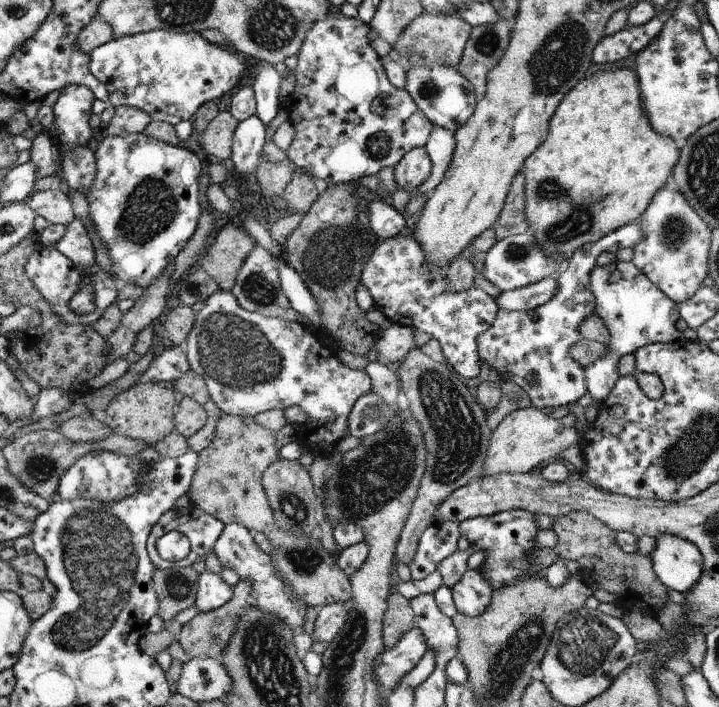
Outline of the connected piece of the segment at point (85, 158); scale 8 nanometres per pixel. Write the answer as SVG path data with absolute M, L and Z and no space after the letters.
M78 146L62 154L62 172L70 189L87 195L97 171L95 153L88 146Z

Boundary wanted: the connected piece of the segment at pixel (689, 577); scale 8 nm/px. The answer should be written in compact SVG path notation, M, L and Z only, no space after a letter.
M668 533L655 539L650 557L656 576L668 589L685 594L701 575L703 556L700 549L692 541Z

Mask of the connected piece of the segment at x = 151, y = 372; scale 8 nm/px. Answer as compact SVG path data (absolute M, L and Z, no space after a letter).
M173 345L163 349L159 357L148 365L146 372L137 382L154 381L173 385L174 381L180 379L188 370L190 365L185 346Z

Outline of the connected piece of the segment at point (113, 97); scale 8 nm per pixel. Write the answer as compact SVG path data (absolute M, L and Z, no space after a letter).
M156 29L137 35L113 38L94 50L89 69L102 84L108 85L109 102L114 108L131 106L147 112L152 121L166 121L177 125L190 121L192 115L208 101L216 101L230 92L242 80L246 71L250 72L252 60L247 54L232 50L224 45L216 45L204 39L200 33L174 33Z

